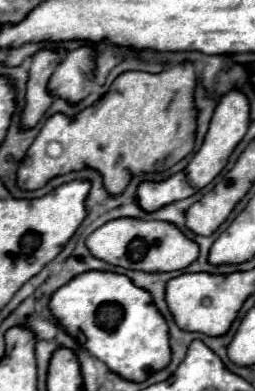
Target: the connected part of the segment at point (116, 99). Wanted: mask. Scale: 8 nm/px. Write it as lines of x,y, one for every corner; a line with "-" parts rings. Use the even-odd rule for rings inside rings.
181,62
165,68
159,74
149,72
123,72
115,78
109,92
101,96
93,106
83,108
75,116
65,116
61,112
55,112
47,118
45,126
33,140
31,148
27,150
27,158
23,160
23,166
17,170
17,184
21,190
37,190
47,184
47,180
67,174
71,170
79,170
85,166
97,168
103,174
103,182
109,194
121,194
127,184
121,184
121,170
129,170
131,176
143,174
143,172
155,172
165,170
177,164
181,158
185,158
195,144
195,130
197,130
197,108
195,108
195,86
197,86
197,74
195,66
191,62
-
51,142
61,144
61,154
57,158
47,156
47,146

